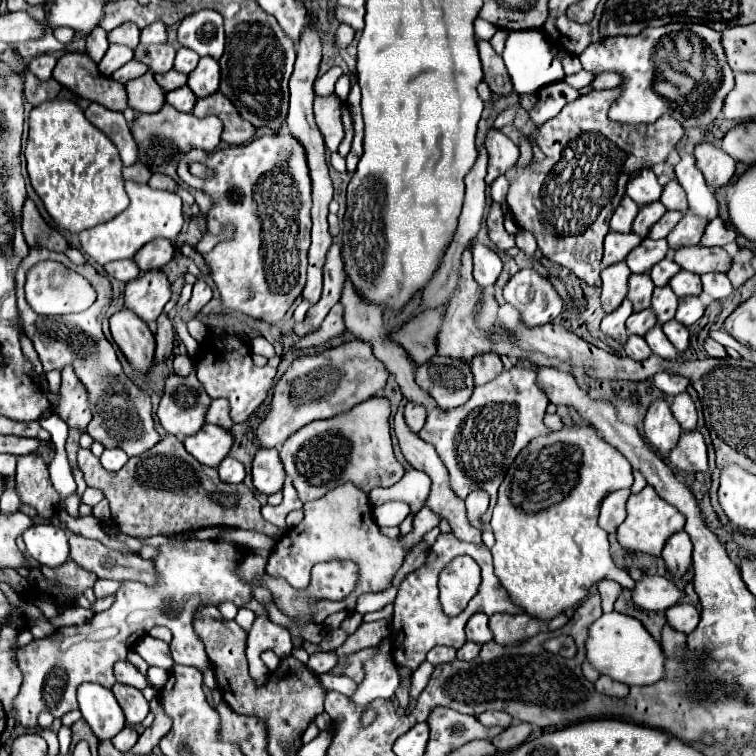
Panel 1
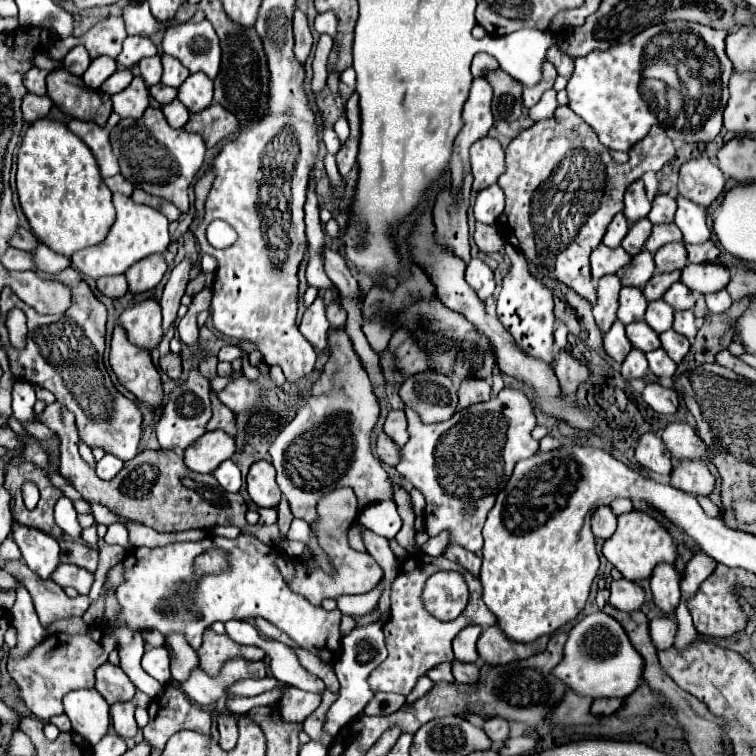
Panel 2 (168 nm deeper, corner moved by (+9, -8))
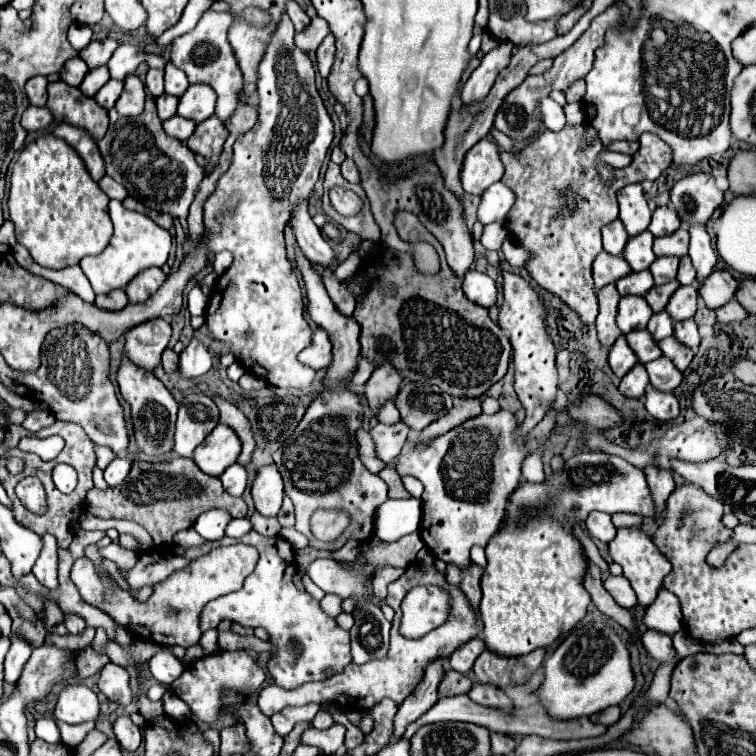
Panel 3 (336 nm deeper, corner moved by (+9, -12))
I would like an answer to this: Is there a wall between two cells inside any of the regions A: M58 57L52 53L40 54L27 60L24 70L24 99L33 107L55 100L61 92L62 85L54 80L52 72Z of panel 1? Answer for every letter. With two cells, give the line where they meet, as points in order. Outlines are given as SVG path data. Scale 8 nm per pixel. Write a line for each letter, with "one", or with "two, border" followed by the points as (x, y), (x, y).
A: two, border (26, 68), (38, 79), (44, 80), (51, 77)

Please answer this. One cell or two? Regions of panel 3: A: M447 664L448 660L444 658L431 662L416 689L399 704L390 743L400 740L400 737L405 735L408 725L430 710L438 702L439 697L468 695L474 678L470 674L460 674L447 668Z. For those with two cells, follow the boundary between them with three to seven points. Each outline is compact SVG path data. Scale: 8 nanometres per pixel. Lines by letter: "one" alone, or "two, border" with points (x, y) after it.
A: two, border (447, 668), (438, 685), (439, 696)

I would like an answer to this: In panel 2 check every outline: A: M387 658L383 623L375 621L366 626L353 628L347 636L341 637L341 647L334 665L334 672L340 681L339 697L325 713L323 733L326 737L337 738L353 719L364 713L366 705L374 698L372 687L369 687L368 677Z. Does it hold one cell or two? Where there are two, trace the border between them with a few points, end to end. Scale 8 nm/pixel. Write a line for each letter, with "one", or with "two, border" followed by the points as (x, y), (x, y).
A: one

